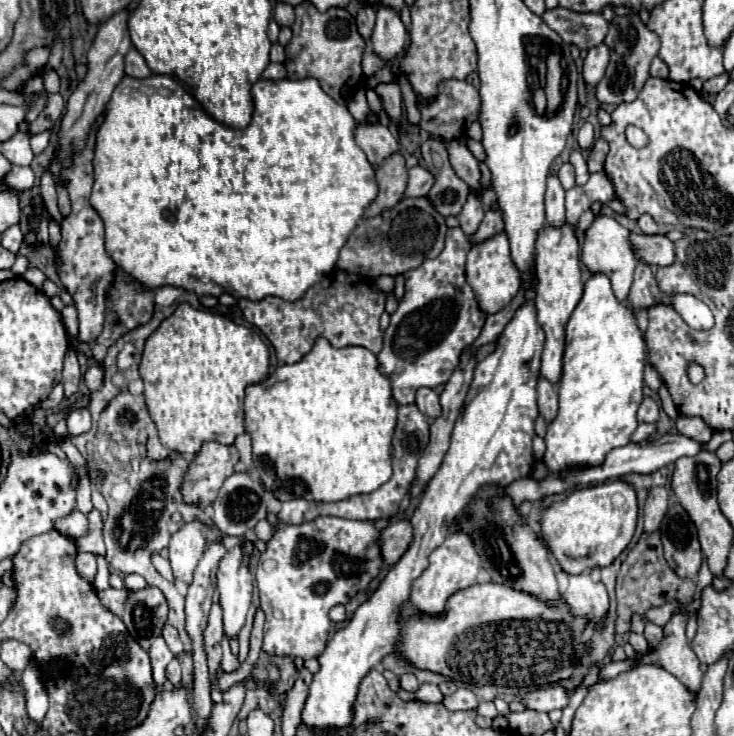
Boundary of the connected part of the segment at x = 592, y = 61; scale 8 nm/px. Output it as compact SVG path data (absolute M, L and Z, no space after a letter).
M604 43L592 47L588 51L586 59L584 59L584 65L582 65L584 83L596 87L600 83L600 79L604 77L604 71L608 67L608 61L610 61L610 51L608 51L608 47Z

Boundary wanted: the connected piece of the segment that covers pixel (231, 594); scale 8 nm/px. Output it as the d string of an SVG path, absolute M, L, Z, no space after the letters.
M240 541L234 549L228 549L220 569L216 573L220 607L224 613L224 631L228 637L238 637L244 625L250 601L252 601L252 573L250 555L244 553L244 543Z

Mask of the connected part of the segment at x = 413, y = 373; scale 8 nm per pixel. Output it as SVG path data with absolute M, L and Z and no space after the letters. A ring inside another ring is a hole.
M460 227L448 229L442 253L436 259L424 261L418 269L404 273L404 297L390 317L384 335L384 349L376 355L380 363L378 369L392 381L392 397L398 405L414 403L420 387L434 389L444 385L460 363L464 347L468 347L484 327L486 313L480 311L464 273L470 247L472 245Z

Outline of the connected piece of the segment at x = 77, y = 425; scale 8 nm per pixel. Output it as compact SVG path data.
M76 409L68 415L68 433L80 435L92 427L92 415L88 409Z

